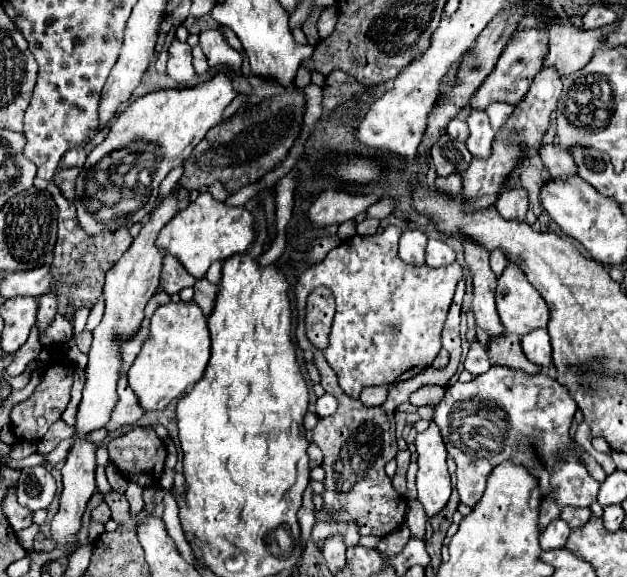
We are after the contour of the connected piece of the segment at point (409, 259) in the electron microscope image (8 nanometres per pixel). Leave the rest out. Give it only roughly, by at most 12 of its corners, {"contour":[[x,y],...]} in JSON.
{"contour":[[407,231],[399,257],[409,265],[425,263],[425,233]]}

